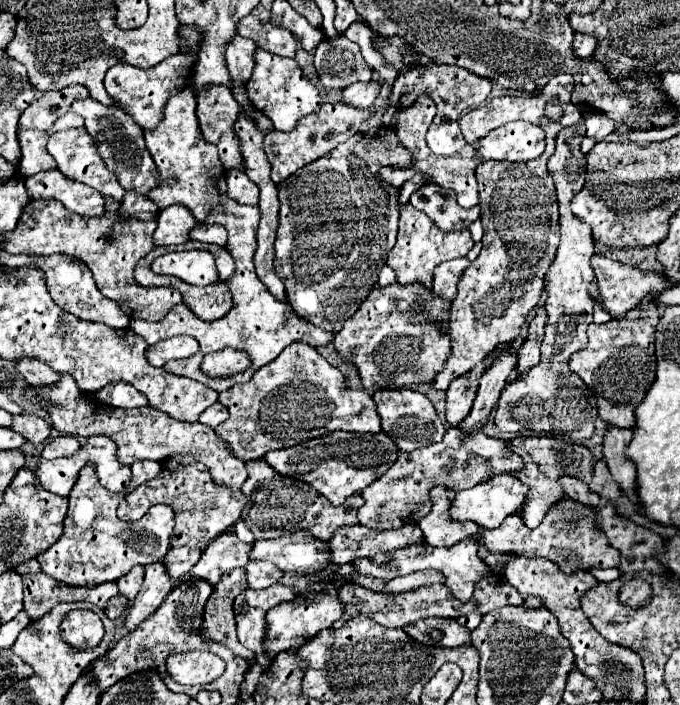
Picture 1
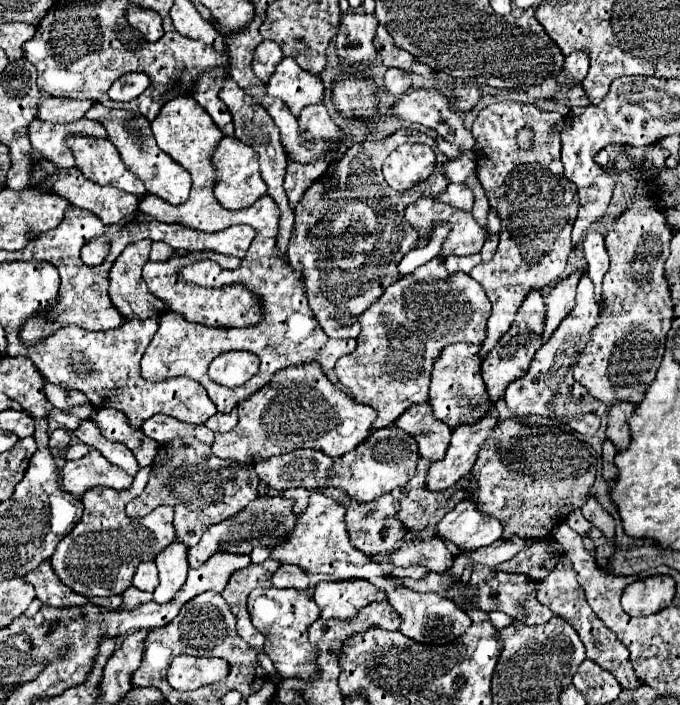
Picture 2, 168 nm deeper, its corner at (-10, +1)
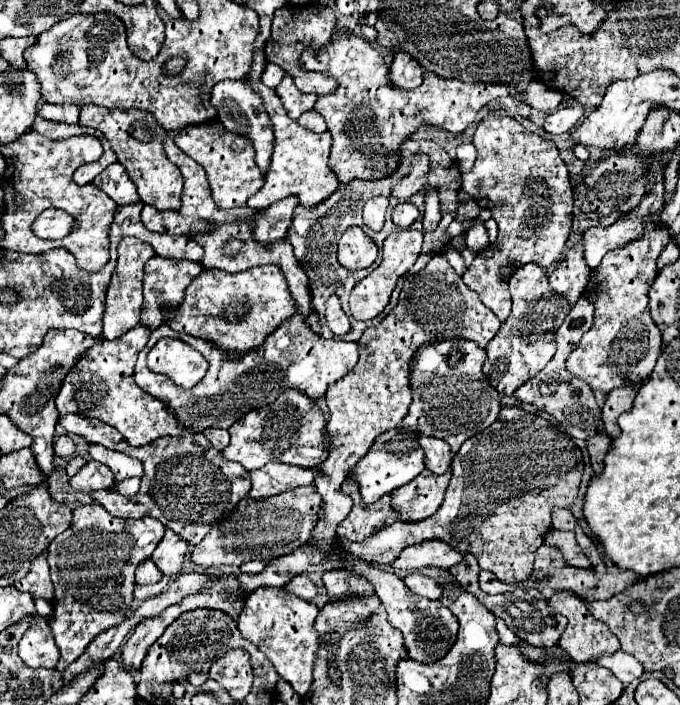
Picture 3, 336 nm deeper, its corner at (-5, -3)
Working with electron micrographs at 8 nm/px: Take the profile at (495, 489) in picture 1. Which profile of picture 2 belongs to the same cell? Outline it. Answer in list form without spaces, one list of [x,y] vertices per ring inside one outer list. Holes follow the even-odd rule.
[[[463,499],[437,523],[433,537],[451,541],[461,551],[475,551],[479,547],[495,543],[501,533],[503,527],[495,517],[481,513],[475,503]]]

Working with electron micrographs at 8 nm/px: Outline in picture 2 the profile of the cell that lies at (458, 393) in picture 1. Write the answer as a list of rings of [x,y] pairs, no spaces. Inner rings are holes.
[[[531,291],[531,295],[527,295],[523,305],[519,307],[519,311],[515,315],[515,323],[511,325],[507,335],[503,335],[503,339],[499,339],[499,343],[495,345],[495,351],[491,351],[491,355],[487,355],[487,359],[483,359],[481,375],[485,379],[487,393],[493,401],[497,401],[503,395],[503,391],[507,389],[507,383],[521,379],[529,371],[533,355],[543,345],[539,339],[539,335],[543,335],[543,319],[545,319],[543,295],[541,295],[541,291]]]

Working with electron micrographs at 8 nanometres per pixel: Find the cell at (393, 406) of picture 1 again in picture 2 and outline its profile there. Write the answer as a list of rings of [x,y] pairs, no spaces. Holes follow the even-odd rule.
[[[427,403],[415,405],[409,411],[405,411],[395,421],[395,425],[415,437],[419,451],[425,459],[429,459],[429,461],[443,459],[443,455],[449,447],[451,429],[431,415],[431,407]]]

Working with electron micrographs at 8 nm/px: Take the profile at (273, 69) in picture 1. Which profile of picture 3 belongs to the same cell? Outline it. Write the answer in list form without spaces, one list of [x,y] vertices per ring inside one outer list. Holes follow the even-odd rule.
[[[286,73],[282,83],[276,87],[276,93],[286,109],[286,113],[290,115],[290,119],[298,119],[304,111],[310,111],[318,99],[318,95],[314,93],[302,93],[294,87],[292,77]]]

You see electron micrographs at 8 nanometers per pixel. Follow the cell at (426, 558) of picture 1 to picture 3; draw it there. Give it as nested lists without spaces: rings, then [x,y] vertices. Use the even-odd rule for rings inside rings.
[[[418,571],[408,573],[408,575],[404,577],[404,583],[406,583],[414,593],[418,593],[418,595],[422,595],[422,597],[428,597],[428,599],[438,599],[438,595],[442,595],[442,589],[438,587],[436,579],[426,577],[426,575],[418,573]]]

